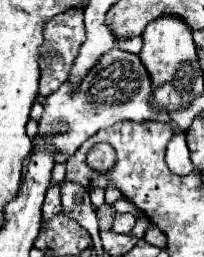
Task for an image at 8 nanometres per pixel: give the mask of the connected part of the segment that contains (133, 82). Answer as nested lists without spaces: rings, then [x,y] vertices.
[[[111,49],[101,59],[97,65],[91,67],[91,71],[83,77],[81,85],[73,87],[69,93],[69,83],[63,83],[55,93],[47,97],[37,97],[39,103],[43,105],[43,117],[39,119],[39,133],[37,139],[33,139],[33,151],[39,147],[53,149],[55,151],[55,163],[65,163],[79,147],[83,141],[93,137],[99,129],[121,123],[121,121],[161,121],[167,123],[167,113],[159,111],[149,105],[149,95],[151,95],[151,79],[147,69],[143,67],[141,59],[133,53],[121,51],[121,49]]]

